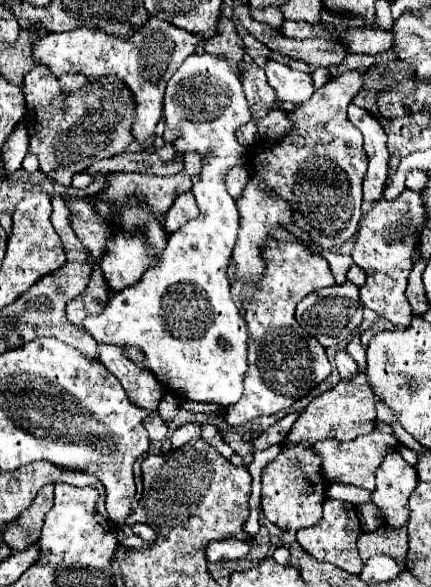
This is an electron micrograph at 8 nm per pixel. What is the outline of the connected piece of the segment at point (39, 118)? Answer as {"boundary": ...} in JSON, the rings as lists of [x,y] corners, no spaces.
{"boundary":[[[35,66],[25,76],[23,94],[27,100],[25,120],[29,132],[29,154],[35,154],[39,170],[59,184],[71,184],[75,172],[83,172],[97,160],[125,152],[135,140],[131,134],[135,102],[129,90],[113,76],[89,82],[83,92],[65,94],[61,92],[57,78],[45,66]]]}

